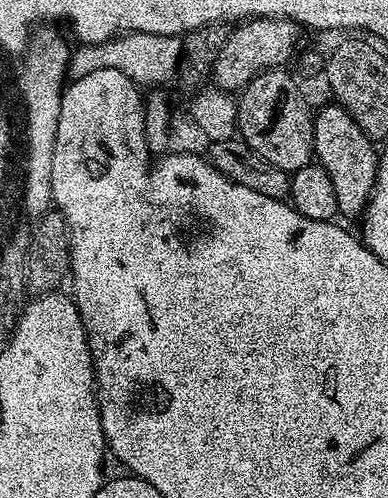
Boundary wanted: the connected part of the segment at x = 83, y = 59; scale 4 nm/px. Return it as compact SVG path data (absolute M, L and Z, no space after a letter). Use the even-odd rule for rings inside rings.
M129 31L126 35L116 35L106 43L98 44L97 49L88 49L79 45L71 52L71 64L67 66L67 74L72 80L89 77L89 73L97 73L97 69L117 69L117 73L125 73L137 85L163 85L166 79L174 80L179 70L179 60L183 57L183 40L178 35L154 35Z

